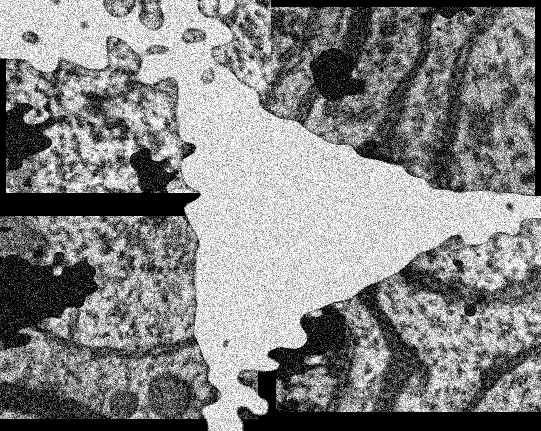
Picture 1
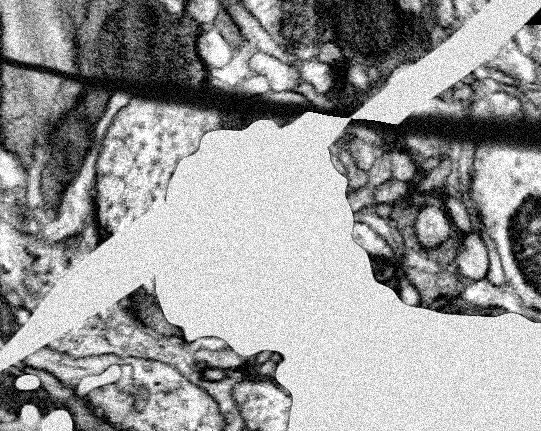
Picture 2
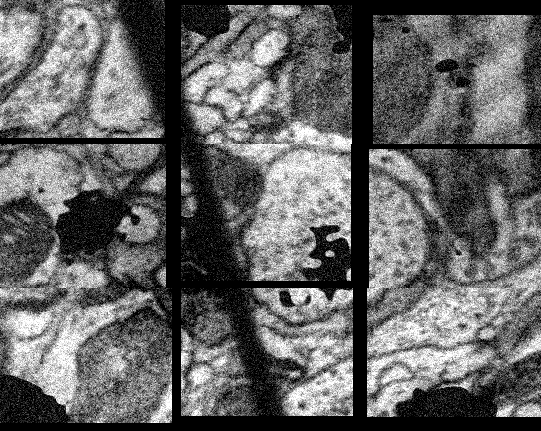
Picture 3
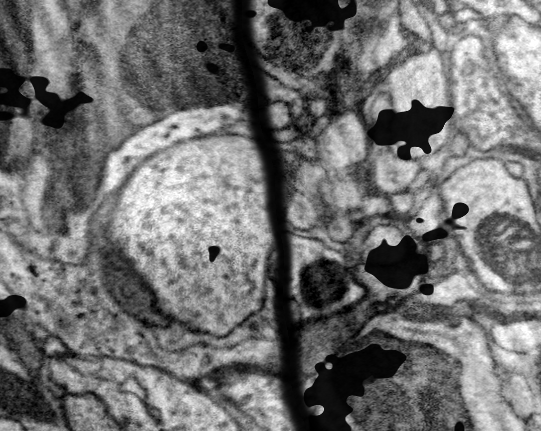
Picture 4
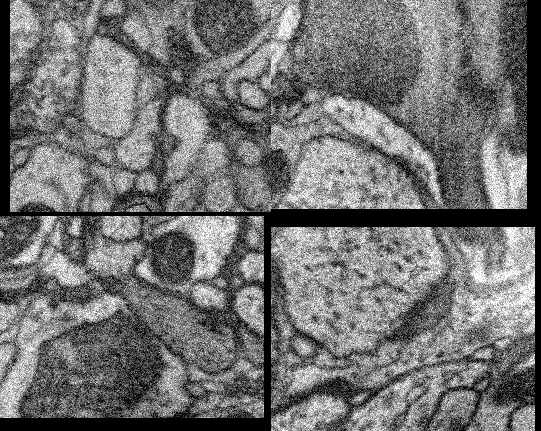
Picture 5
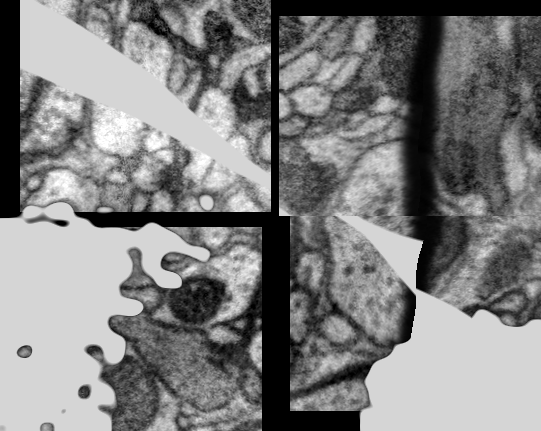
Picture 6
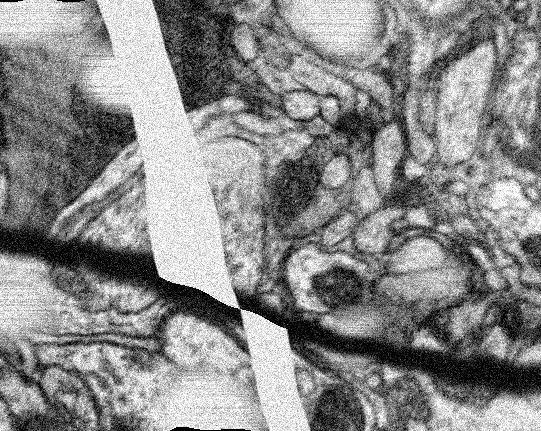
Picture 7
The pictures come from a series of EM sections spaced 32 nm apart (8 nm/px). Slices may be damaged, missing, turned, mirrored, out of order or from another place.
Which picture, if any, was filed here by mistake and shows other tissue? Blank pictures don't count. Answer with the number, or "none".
1

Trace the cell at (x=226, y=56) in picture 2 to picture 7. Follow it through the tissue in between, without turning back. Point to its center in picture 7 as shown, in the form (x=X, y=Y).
(x=242, y=35)

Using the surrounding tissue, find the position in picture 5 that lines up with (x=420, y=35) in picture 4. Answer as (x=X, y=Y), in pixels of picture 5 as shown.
(x=109, y=19)

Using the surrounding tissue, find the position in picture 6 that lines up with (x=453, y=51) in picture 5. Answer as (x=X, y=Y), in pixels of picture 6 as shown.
(x=461, y=52)

